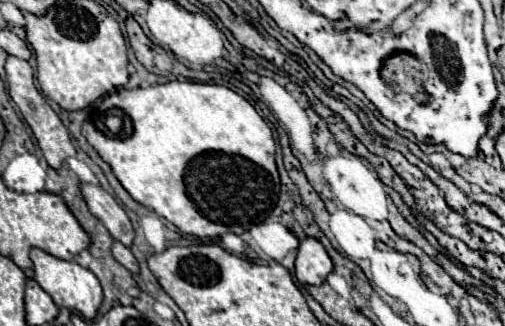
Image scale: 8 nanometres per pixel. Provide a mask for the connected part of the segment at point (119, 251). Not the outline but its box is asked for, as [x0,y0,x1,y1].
[112,243,140,273]

